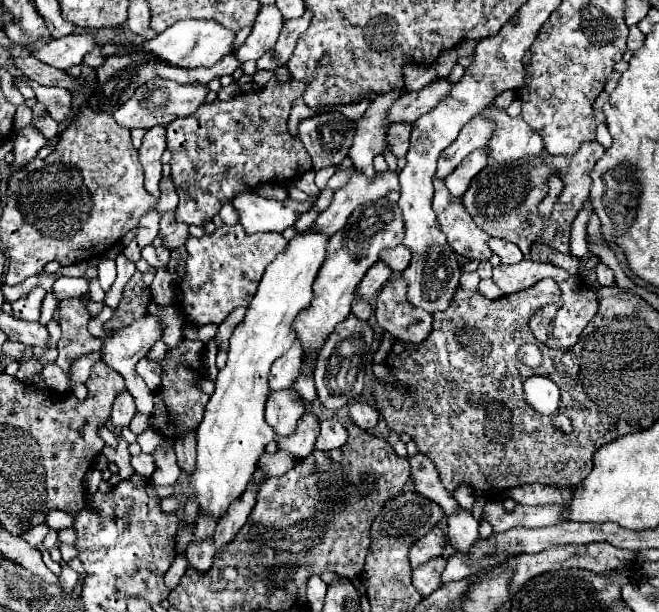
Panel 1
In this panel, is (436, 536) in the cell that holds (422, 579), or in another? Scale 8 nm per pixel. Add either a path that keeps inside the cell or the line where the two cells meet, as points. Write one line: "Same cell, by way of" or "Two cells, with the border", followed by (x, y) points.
Two cells, with the border (412, 568), (418, 567), (419, 565), (422, 565), (423, 563), (426, 563), (427, 561), (434, 559), (435, 557), (445, 556)

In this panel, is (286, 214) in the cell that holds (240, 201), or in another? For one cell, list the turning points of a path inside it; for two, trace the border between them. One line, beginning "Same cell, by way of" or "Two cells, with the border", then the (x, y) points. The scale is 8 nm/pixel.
Same cell, by way of (260, 210)

